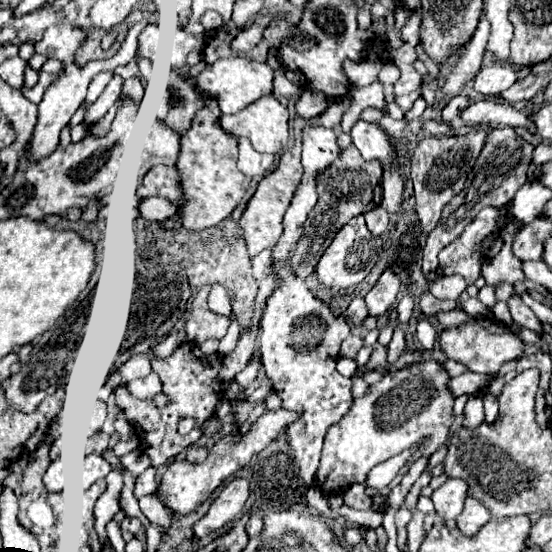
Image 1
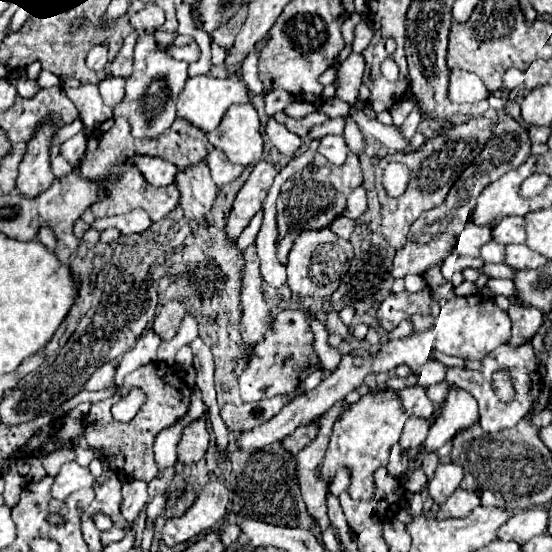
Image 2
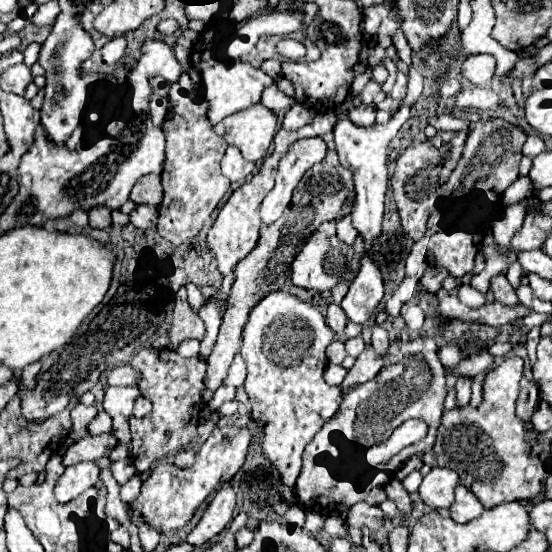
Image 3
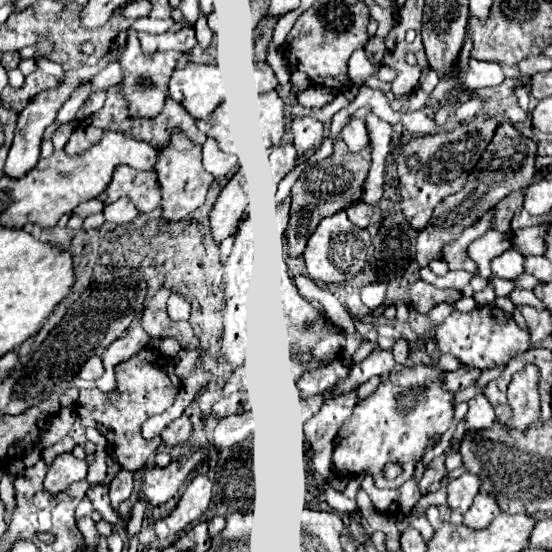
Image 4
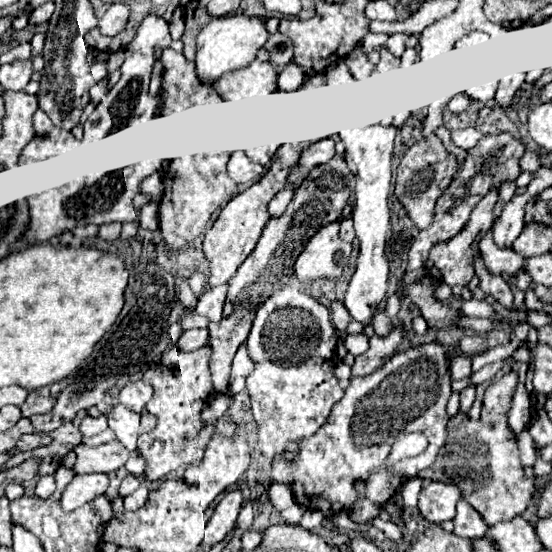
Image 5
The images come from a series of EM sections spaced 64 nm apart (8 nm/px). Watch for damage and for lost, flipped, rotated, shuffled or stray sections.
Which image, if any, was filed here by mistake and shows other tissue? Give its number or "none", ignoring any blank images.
none

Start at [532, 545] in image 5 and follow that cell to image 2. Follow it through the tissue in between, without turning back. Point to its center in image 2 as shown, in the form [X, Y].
[440, 547]

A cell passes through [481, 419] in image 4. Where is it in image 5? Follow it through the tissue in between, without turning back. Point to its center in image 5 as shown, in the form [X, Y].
[468, 396]

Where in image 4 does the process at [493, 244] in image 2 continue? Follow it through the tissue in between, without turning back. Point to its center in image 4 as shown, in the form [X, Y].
[502, 267]

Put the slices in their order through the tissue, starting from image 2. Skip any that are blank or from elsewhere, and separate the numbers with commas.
2, 4, 1, 3, 5

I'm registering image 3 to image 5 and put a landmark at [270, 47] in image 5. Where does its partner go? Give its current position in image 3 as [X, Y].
[277, 91]

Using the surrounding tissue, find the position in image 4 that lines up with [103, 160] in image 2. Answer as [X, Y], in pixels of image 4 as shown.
[90, 150]

